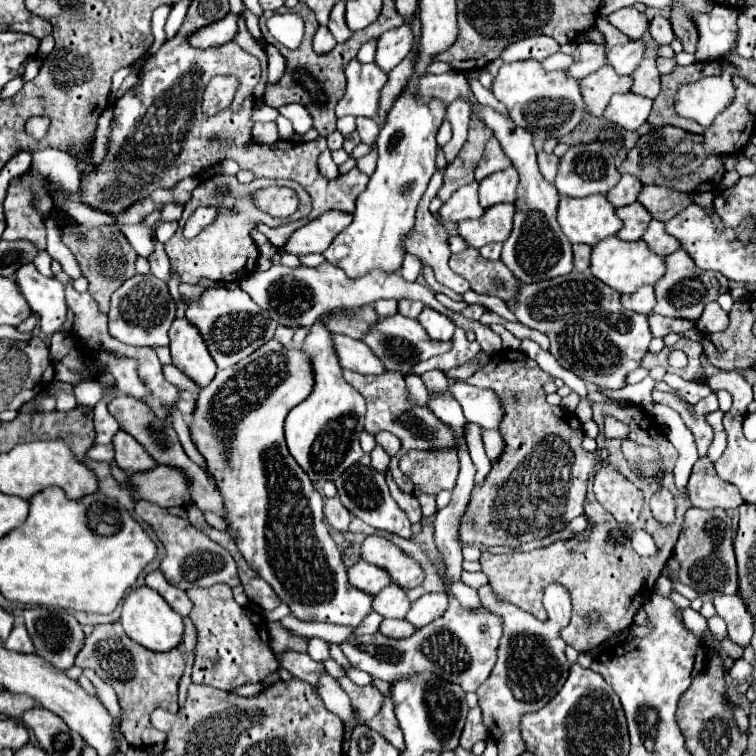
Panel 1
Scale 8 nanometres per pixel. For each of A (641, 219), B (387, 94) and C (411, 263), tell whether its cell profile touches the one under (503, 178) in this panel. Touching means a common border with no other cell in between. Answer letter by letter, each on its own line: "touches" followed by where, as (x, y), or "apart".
A: apart
B: apart
C: apart

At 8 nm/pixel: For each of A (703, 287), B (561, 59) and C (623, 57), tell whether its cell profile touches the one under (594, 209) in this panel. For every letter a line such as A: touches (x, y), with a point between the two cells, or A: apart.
A: apart
B: apart
C: apart

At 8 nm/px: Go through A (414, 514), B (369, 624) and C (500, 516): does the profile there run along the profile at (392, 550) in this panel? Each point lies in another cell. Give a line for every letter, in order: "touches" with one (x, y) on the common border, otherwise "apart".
A: apart
B: apart
C: apart

